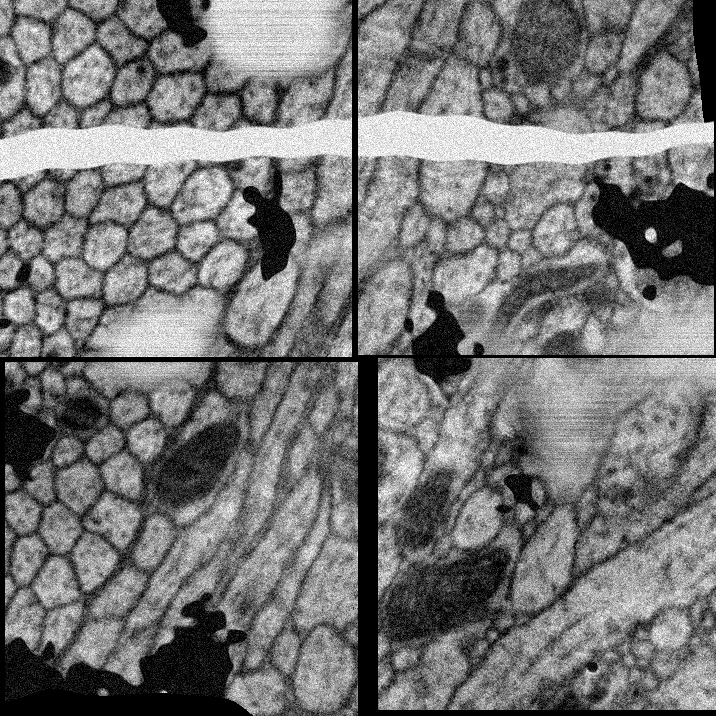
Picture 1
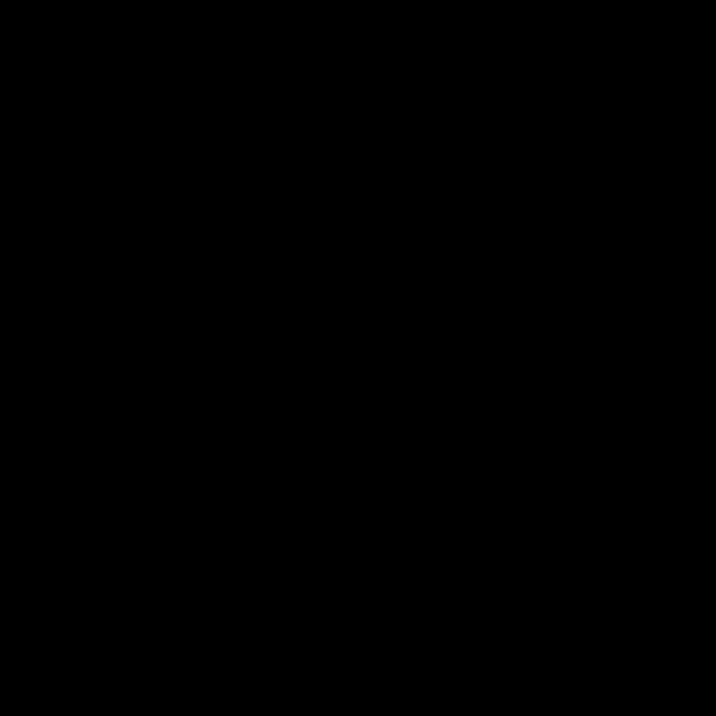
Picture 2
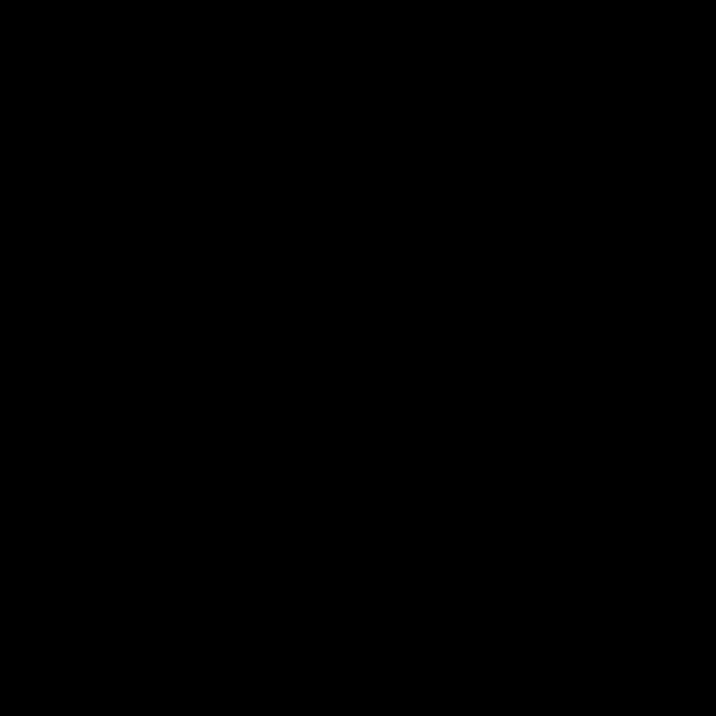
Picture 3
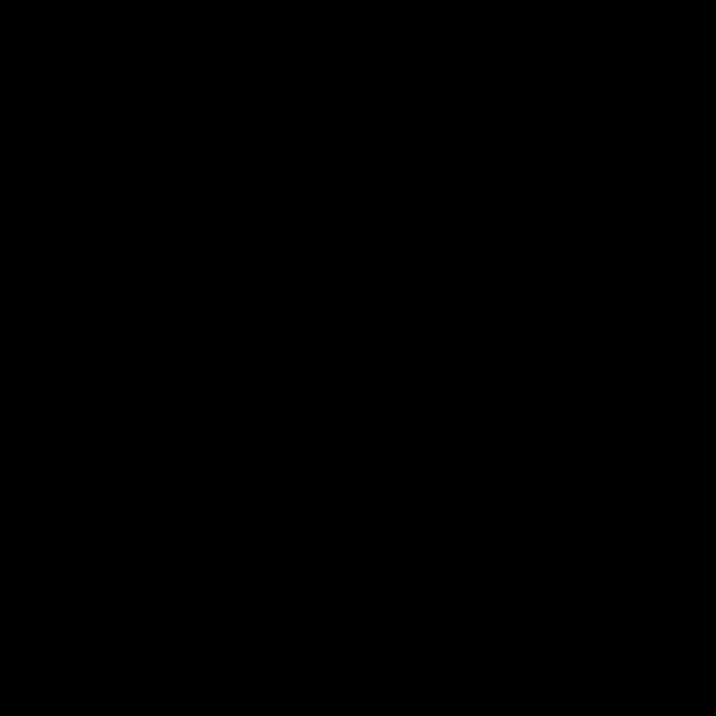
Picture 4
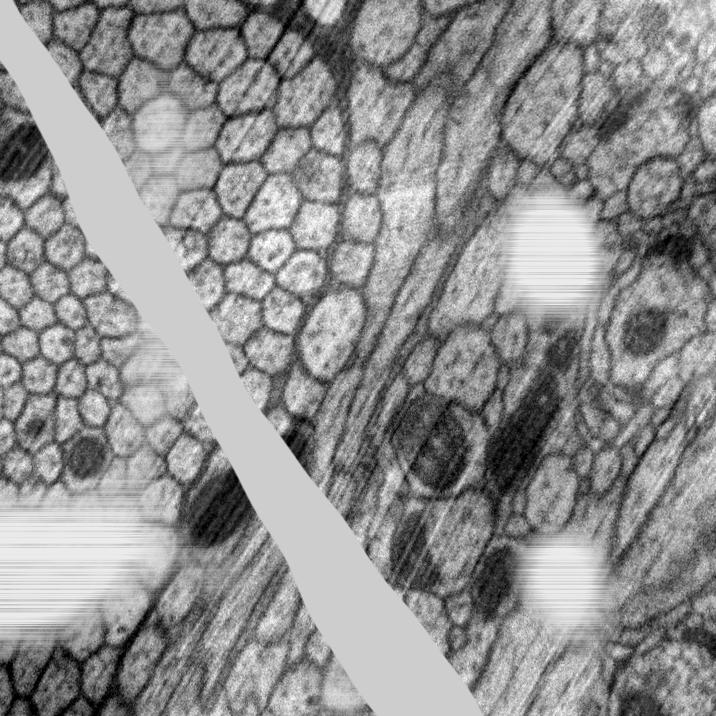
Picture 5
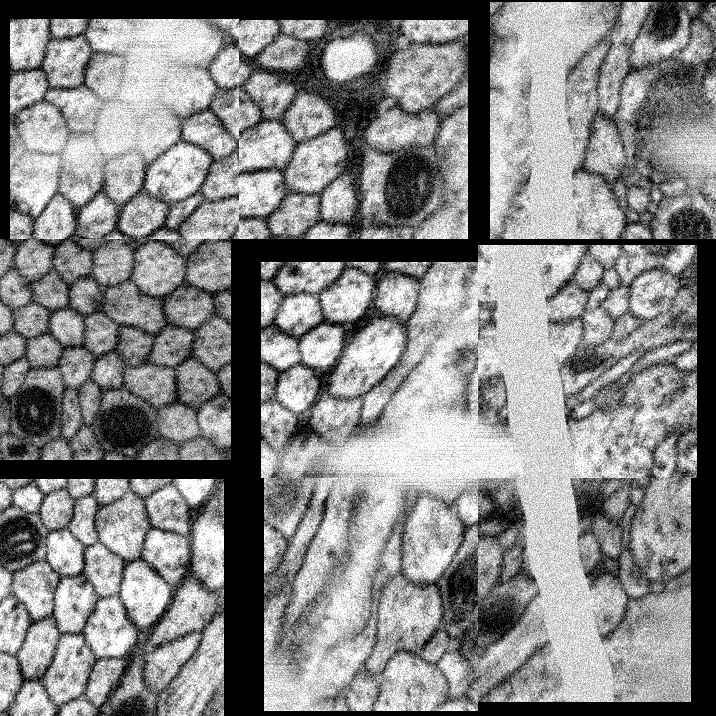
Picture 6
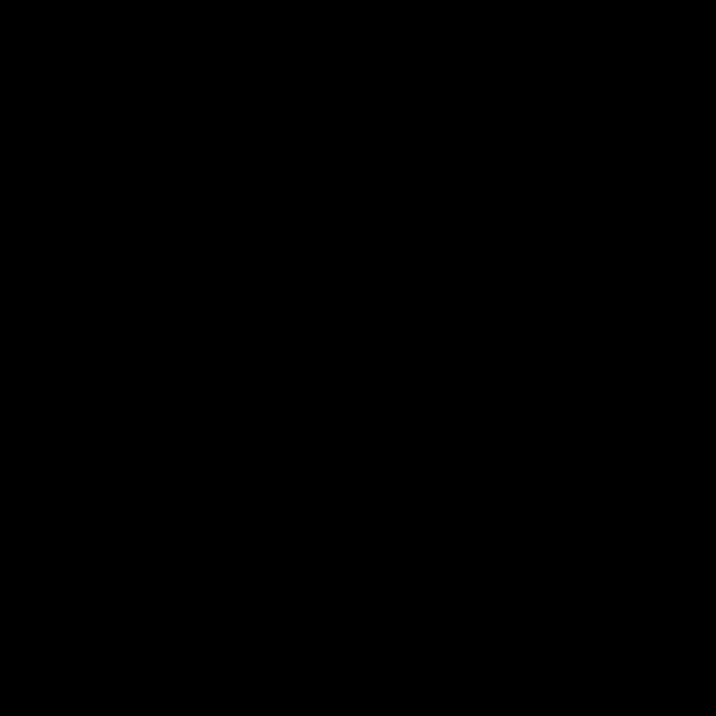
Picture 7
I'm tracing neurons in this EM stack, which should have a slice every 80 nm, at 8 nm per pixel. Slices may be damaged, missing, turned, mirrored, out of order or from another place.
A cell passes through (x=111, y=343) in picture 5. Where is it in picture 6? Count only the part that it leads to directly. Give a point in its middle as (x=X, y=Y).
(x=134, y=344)

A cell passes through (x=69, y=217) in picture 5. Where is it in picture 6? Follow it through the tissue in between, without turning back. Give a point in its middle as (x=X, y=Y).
(x=143, y=215)

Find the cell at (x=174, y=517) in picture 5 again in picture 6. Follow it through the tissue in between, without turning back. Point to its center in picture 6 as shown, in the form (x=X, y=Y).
(x=169, y=512)

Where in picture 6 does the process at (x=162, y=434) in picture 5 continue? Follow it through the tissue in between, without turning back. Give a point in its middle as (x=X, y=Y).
(x=178, y=422)

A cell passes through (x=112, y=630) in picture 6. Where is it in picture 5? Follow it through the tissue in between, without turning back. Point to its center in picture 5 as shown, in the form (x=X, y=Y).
(x=86, y=634)

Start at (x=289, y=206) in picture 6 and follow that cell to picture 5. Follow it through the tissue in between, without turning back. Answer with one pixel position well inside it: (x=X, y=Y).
(x=289, y=145)

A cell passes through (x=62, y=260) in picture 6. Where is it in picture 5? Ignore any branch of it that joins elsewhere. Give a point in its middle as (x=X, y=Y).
(x=49, y=284)

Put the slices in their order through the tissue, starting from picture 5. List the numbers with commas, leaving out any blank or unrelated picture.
5, 1, 6

